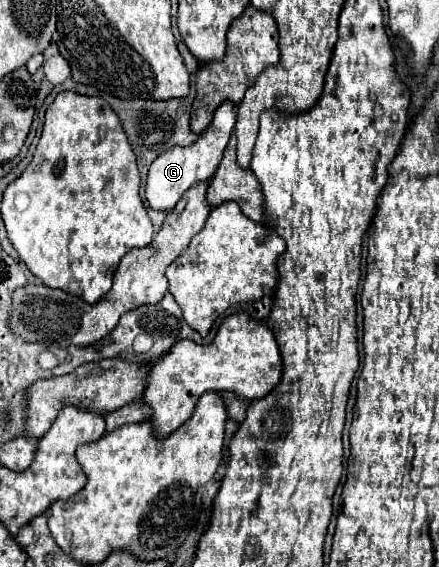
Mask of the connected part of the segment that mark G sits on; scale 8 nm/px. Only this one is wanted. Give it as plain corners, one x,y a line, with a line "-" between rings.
224,102
216,114
214,114
214,120
212,124
206,128
206,132
190,146
172,146
170,150
162,152
150,166
148,170
148,178
146,178
146,204
148,208
152,210
162,210
162,212
170,212
174,210
176,202
182,198
182,194
198,184
198,182
206,182
214,176
214,170
218,168
220,160
222,160
222,154
224,154
224,148
230,140
230,134
234,130
234,106
230,102

